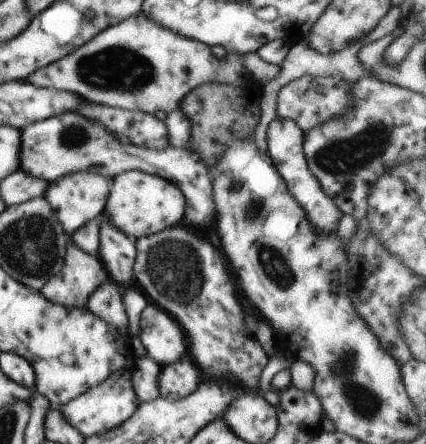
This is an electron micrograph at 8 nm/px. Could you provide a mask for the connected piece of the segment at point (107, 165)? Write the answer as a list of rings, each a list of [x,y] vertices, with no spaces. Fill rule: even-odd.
[[[65,112],[61,115],[33,123],[21,130],[20,169],[45,179],[48,183],[76,172],[96,172],[97,175],[114,180],[117,175],[129,170],[139,170],[157,175],[176,184],[183,191],[187,209],[184,223],[195,227],[209,227],[215,217],[212,177],[203,159],[188,148],[167,147],[165,149],[145,149],[133,145],[129,139],[119,139],[101,121],[85,119],[81,113]]]

